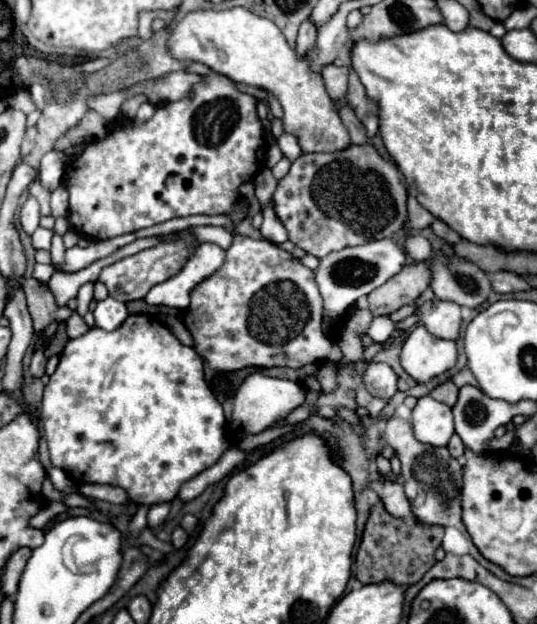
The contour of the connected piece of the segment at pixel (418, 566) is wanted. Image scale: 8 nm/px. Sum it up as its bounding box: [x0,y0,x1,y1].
[355,503,443,585]

